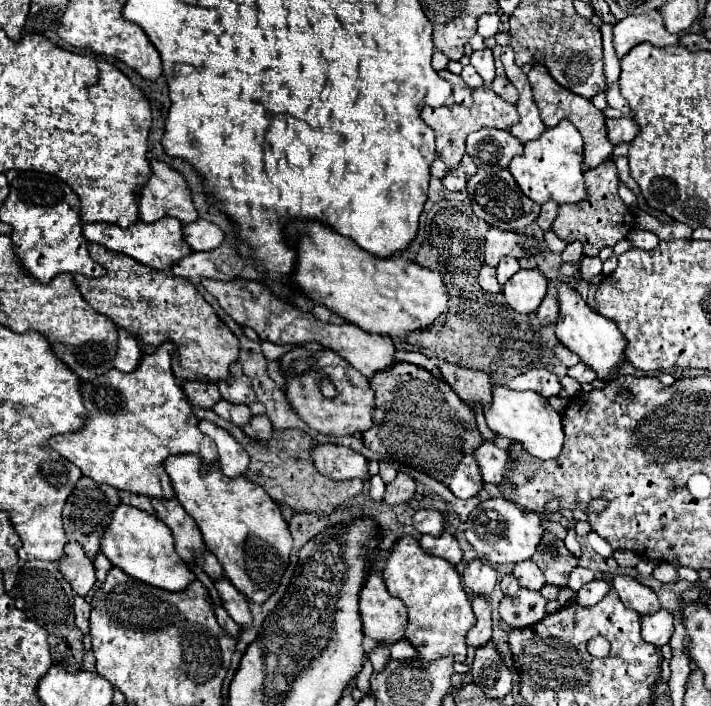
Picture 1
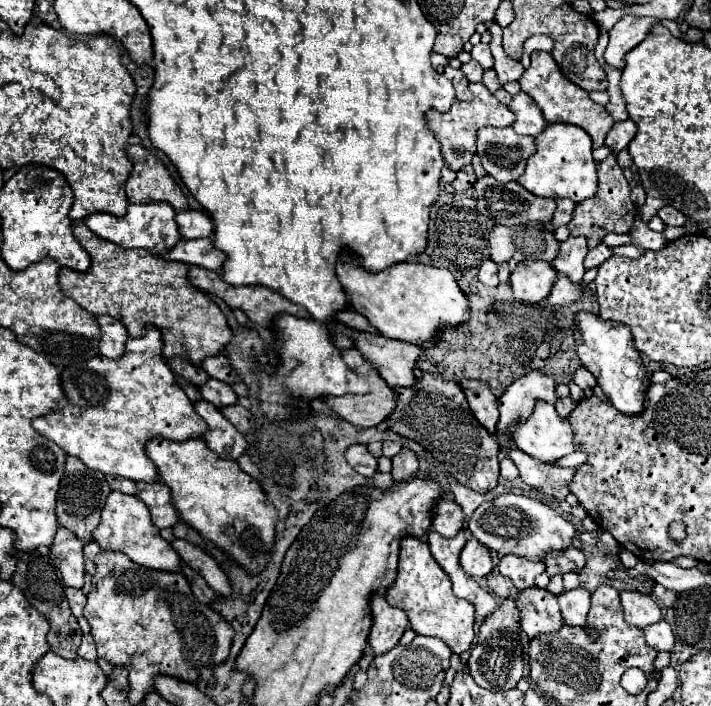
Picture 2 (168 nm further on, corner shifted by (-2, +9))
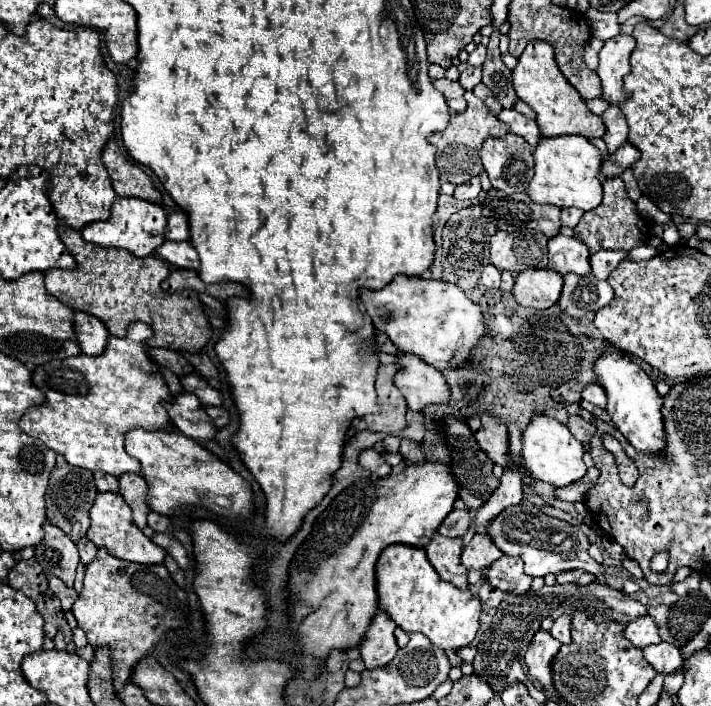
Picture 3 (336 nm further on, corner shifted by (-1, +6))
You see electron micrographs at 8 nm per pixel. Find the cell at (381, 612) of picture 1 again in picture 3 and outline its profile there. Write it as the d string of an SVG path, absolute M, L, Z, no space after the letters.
M377 612L373 616L373 620L365 632L365 638L359 644L361 658L363 658L367 670L387 666L395 658L395 652L397 652L397 642L393 636L395 628L397 628L395 622L391 622L387 618L387 614Z

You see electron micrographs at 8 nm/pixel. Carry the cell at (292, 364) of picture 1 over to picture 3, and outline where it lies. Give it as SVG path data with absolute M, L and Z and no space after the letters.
M381 364L377 370L377 400L379 400L379 414L365 416L365 424L371 432L381 434L399 434L407 428L407 402L403 394L397 390L393 378L401 370L401 364Z

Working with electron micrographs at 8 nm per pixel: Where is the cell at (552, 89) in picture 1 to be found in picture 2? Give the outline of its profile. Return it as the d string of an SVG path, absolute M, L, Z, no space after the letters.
M536 51L530 55L532 63L530 67L524 71L524 75L518 79L520 87L524 93L528 93L536 105L540 107L544 119L548 123L556 123L556 121L564 121L564 123L572 123L572 125L578 125L582 127L594 141L594 149L602 147L604 145L604 139L614 123L614 119L608 115L606 107L594 103L588 93L584 93L580 87L576 87L572 81L564 79L564 75L560 73L560 69L556 67L556 61L552 59L550 53L544 53L544 51Z

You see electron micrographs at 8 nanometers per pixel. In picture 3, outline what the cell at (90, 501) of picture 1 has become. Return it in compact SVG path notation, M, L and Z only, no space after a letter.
M57 456L57 464L51 472L49 486L45 492L45 506L47 506L47 520L61 528L73 542L85 536L89 528L89 510L93 506L93 500L97 496L97 488L93 482L93 472L71 466L63 456Z

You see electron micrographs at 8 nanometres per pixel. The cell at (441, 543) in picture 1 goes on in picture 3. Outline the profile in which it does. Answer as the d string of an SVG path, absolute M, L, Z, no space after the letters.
M435 532L431 542L425 546L427 558L441 580L447 580L459 588L467 588L467 568L461 564L461 550L461 538L447 538L439 532Z

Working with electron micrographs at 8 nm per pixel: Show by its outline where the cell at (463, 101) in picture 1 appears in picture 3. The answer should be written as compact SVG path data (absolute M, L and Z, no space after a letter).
M439 78L439 80L433 82L433 86L445 96L451 112L463 112L465 110L465 106L467 106L465 104L465 98L463 98L465 90L461 88L459 82L451 82L447 78Z

